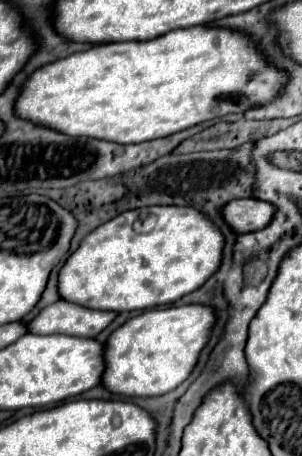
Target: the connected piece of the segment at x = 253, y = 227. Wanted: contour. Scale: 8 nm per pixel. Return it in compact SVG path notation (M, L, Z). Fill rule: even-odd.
M258 198L232 200L228 208L224 208L224 220L238 232L256 232L266 228L276 216L276 206Z

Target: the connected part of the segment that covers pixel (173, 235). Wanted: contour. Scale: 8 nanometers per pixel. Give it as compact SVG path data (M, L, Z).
M146 206L118 214L110 222L88 234L80 248L66 260L58 276L58 292L64 300L80 302L94 310L146 310L174 304L182 296L198 290L222 264L224 234L202 212L188 206Z

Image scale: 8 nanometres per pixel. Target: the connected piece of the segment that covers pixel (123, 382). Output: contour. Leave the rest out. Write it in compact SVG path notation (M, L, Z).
M184 304L146 310L116 328L106 340L108 362L104 386L122 396L160 396L180 386L194 370L216 324L216 308Z

